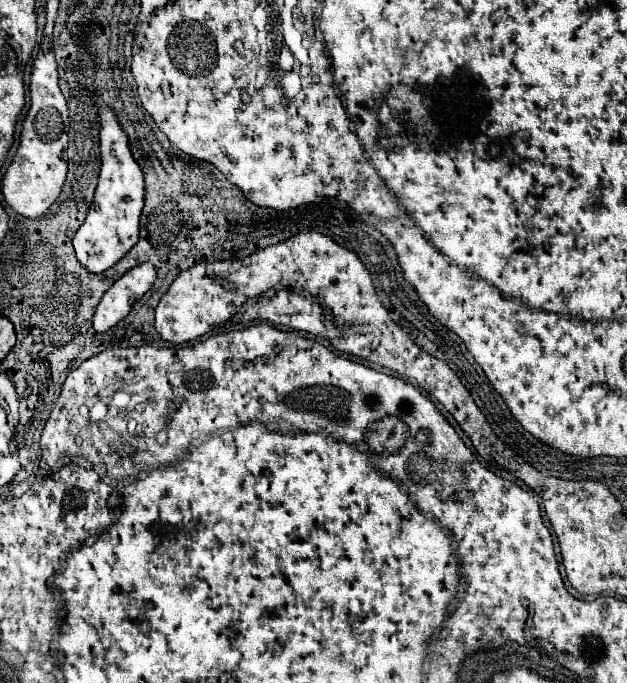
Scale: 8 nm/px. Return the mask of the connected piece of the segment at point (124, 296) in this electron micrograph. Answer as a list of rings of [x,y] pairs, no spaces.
[[[144,262],[128,270],[100,300],[94,314],[94,330],[106,332],[128,316],[132,304],[142,298],[156,280],[156,268],[150,262]]]

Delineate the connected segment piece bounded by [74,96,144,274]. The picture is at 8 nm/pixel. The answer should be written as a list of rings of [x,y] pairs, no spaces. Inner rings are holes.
[[[94,96],[94,102],[98,104],[102,170],[94,194],[94,204],[90,206],[86,222],[78,228],[74,236],[74,250],[80,264],[86,270],[98,274],[122,260],[122,256],[130,252],[130,248],[138,242],[140,212],[144,206],[144,174],[132,156],[128,136],[122,130],[114,110],[110,110],[100,96]]]

